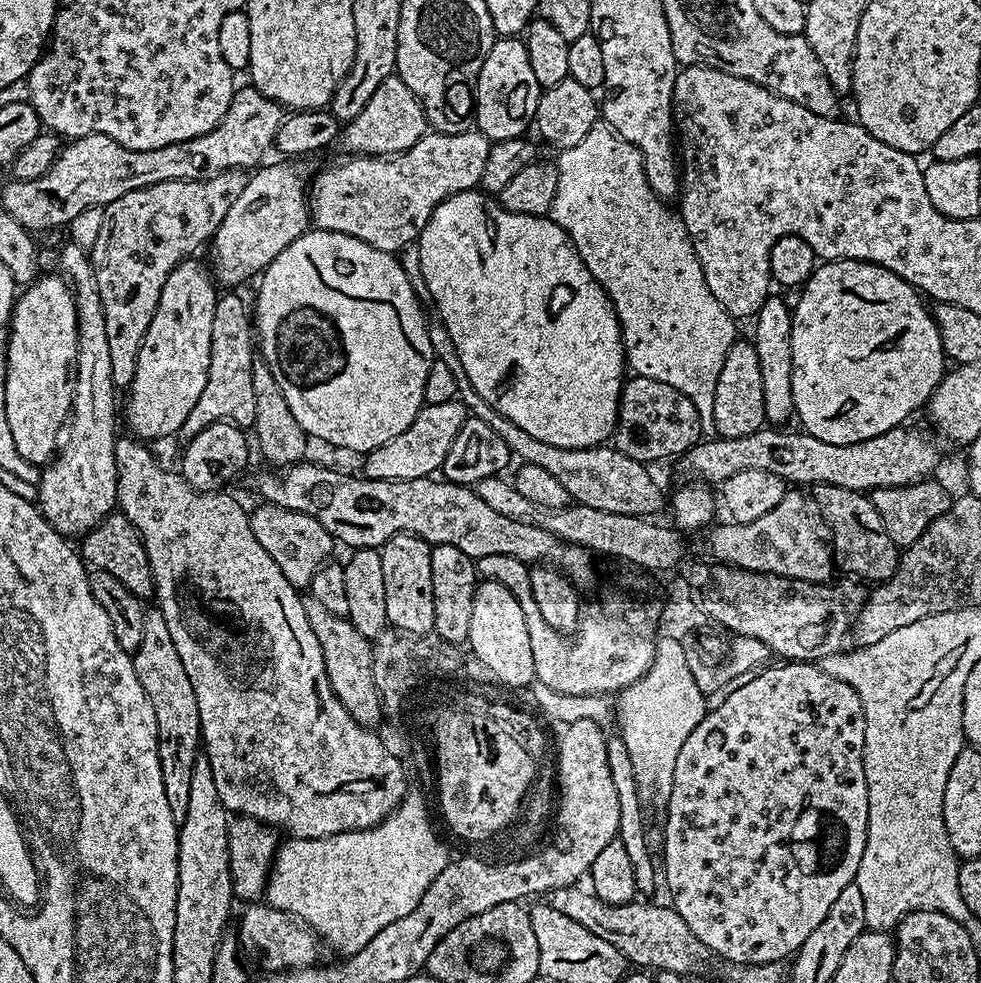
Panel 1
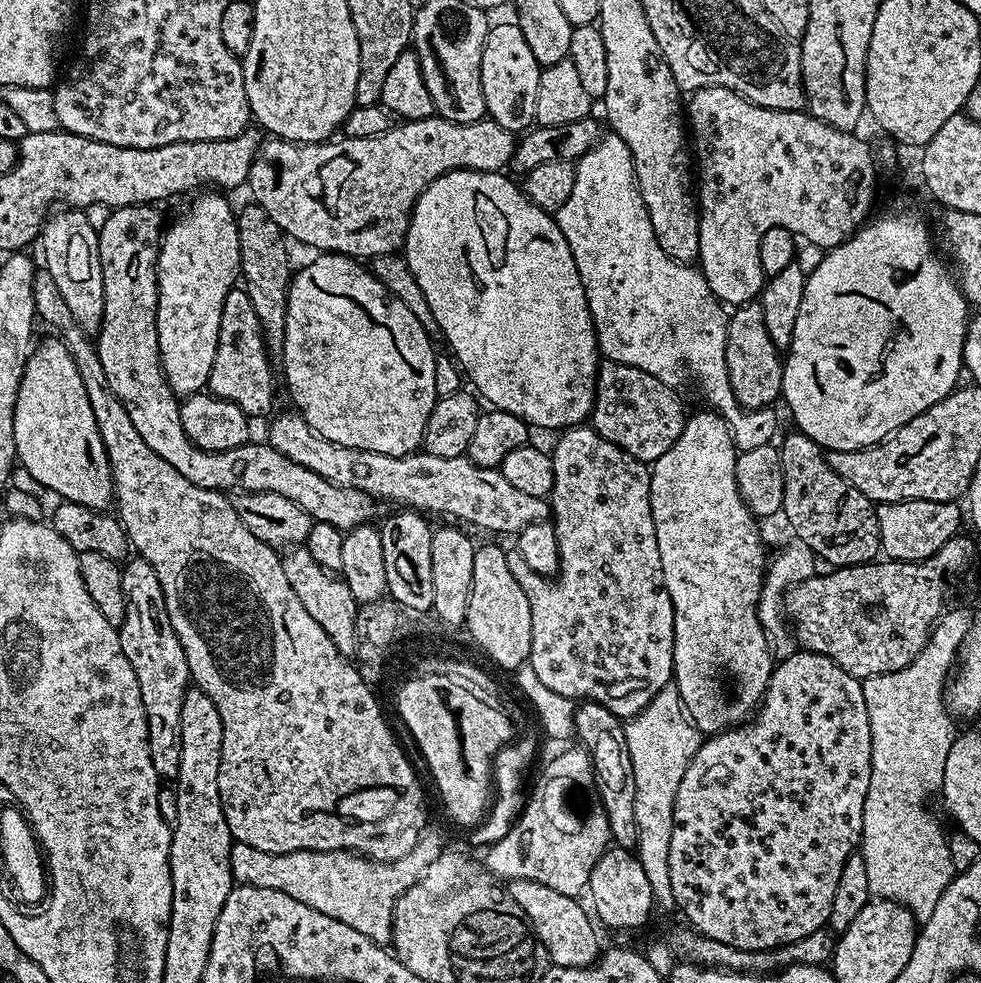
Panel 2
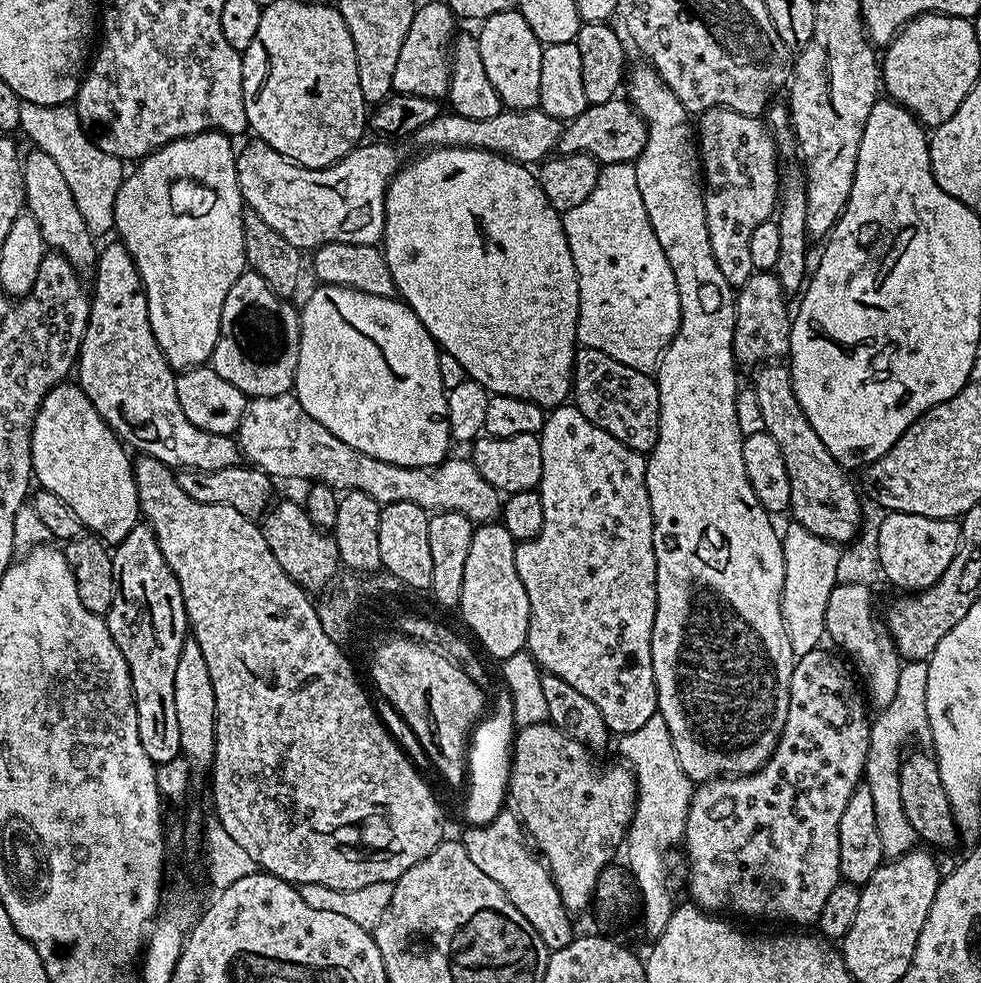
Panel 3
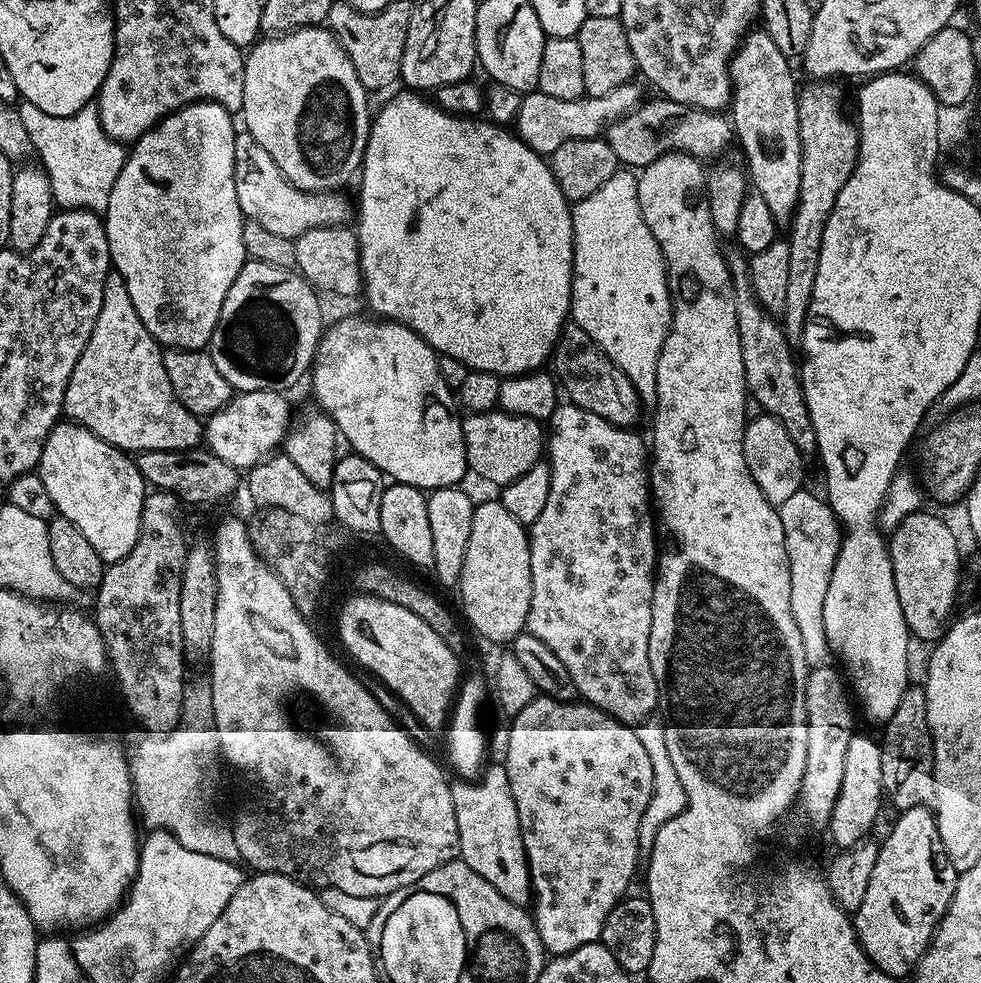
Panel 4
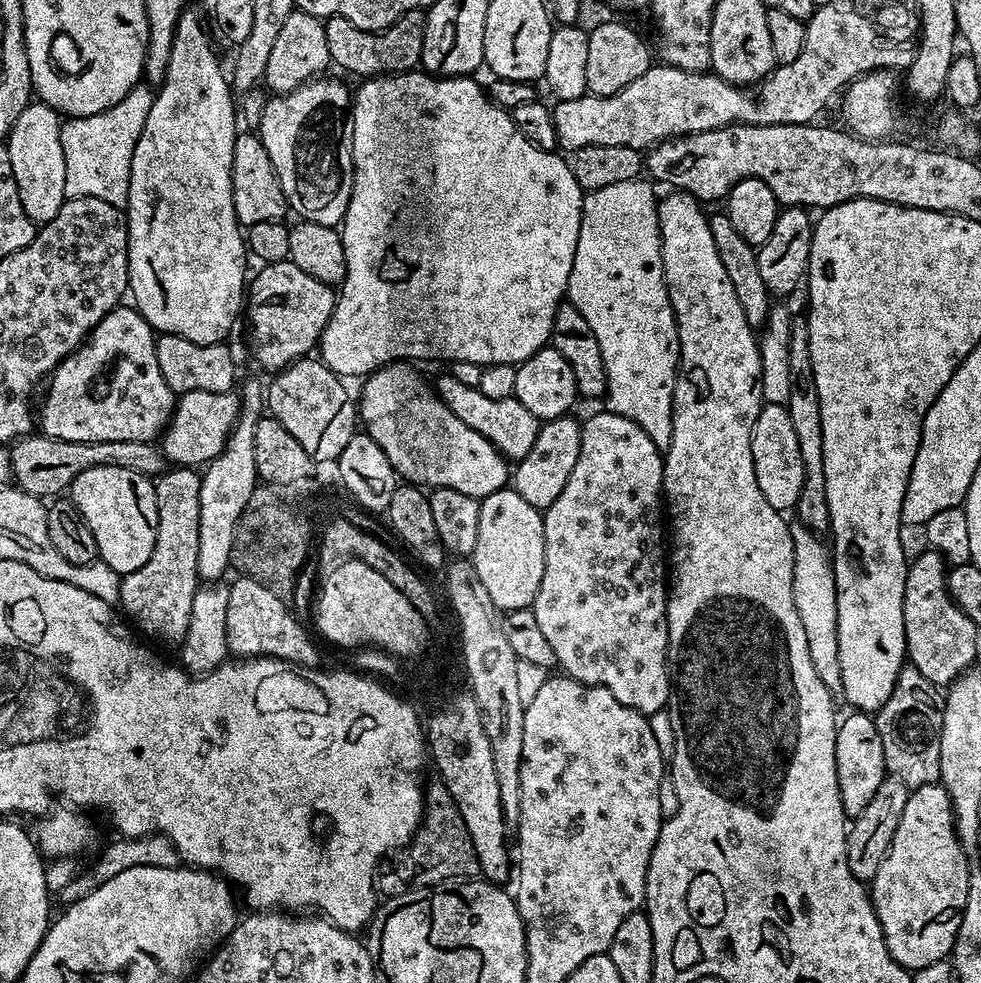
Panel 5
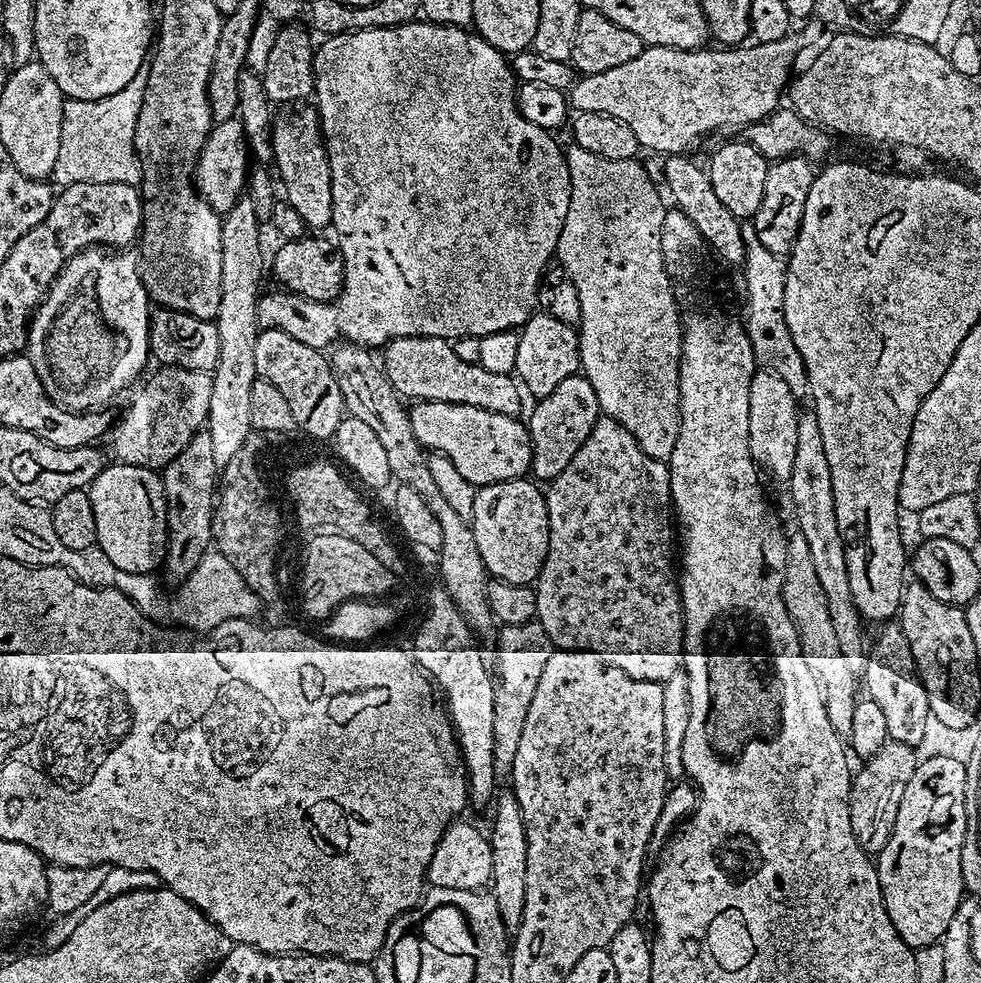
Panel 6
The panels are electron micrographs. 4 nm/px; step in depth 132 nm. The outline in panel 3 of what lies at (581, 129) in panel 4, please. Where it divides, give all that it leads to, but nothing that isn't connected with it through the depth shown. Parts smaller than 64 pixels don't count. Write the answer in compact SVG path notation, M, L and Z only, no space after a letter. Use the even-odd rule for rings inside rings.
M527 108L524 112L502 110L489 120L471 120L455 114L441 114L434 122L422 126L414 133L414 140L425 144L425 149L433 148L485 148L505 156L507 160L516 160L525 166L541 163L559 145L561 121L536 108Z

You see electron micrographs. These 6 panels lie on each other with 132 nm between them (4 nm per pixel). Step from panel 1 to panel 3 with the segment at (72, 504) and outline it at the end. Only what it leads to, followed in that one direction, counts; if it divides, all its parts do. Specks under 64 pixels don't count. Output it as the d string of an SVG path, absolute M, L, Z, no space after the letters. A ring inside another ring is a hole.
M33 147L32 153L25 155L22 160L24 169L24 203L27 211L38 222L38 230L42 230L45 245L53 253L64 256L81 274L92 274L96 271L98 255L97 241L86 230L86 222L78 206L74 206L74 194L70 194L70 185L66 182L62 170L58 170L58 162L50 158L42 149Z

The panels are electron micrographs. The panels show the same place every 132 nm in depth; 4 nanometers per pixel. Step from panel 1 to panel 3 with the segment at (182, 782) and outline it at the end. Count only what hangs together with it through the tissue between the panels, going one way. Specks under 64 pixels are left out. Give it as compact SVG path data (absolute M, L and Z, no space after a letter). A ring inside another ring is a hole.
M137 522L124 541L115 545L112 569L114 598L106 623L130 670L142 750L146 750L152 763L159 766L181 755L178 714L174 714L174 673L178 654L182 654L182 646L190 632L188 615L178 578L174 578L174 570L170 570L154 530L147 522Z

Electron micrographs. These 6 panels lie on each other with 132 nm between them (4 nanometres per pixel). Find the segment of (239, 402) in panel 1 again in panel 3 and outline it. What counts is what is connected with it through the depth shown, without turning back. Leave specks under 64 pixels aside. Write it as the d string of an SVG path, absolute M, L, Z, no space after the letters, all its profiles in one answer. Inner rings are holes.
M246 270L230 286L226 302L222 306L222 322L218 342L212 351L211 368L230 386L238 386L249 398L258 396L286 396L293 391L298 370L298 346L300 345L300 313L291 299L279 296L258 273Z

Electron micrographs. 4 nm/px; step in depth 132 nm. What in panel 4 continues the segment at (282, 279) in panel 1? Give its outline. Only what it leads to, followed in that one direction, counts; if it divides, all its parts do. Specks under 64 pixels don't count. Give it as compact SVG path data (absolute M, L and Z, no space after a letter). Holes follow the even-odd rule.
M348 316L345 320L340 320L337 324L332 324L323 329L320 337L320 344L316 348L316 358L310 369L310 392L321 409L327 412L328 417L336 424L337 433L341 437L348 439L348 444L353 453L357 456L364 456L367 460L380 469L385 477L391 478L397 484L409 484L421 490L431 490L433 488L451 488L461 483L464 472L469 471L466 450L464 449L464 435L462 434L462 420L458 415L455 416L448 407L454 404L453 389L448 388L443 381L442 374L439 372L438 353L436 349L431 348L406 324L397 324L395 320L387 318L371 318L372 320L363 320L360 316Z

